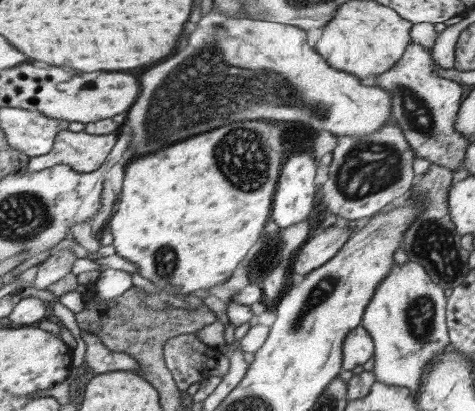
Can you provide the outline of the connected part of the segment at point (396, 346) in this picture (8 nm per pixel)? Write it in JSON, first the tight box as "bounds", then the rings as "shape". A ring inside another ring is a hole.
{"bounds":[361,259,450,395],"shape":[[[410,259],[403,265],[394,263],[388,275],[377,286],[378,289],[364,310],[361,321],[361,326],[371,335],[375,345],[373,372],[377,381],[386,385],[410,388],[412,393],[417,395],[421,388],[422,372],[425,372],[425,369],[433,362],[437,353],[446,350],[446,346],[450,344],[445,318],[447,306],[445,290],[431,280],[421,263]]]}

